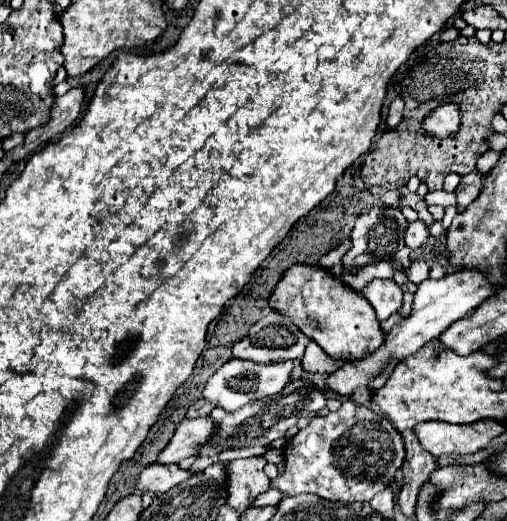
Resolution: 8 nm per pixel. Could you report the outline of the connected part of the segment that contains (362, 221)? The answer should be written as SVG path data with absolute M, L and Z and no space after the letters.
M373 207L371 211L359 215L353 231L351 231L351 241L353 247L343 259L343 267L347 271L355 271L359 267L365 267L369 263L381 263L391 259L399 249L405 247L403 243L403 233L407 229L407 221L401 213L401 209L395 207Z

